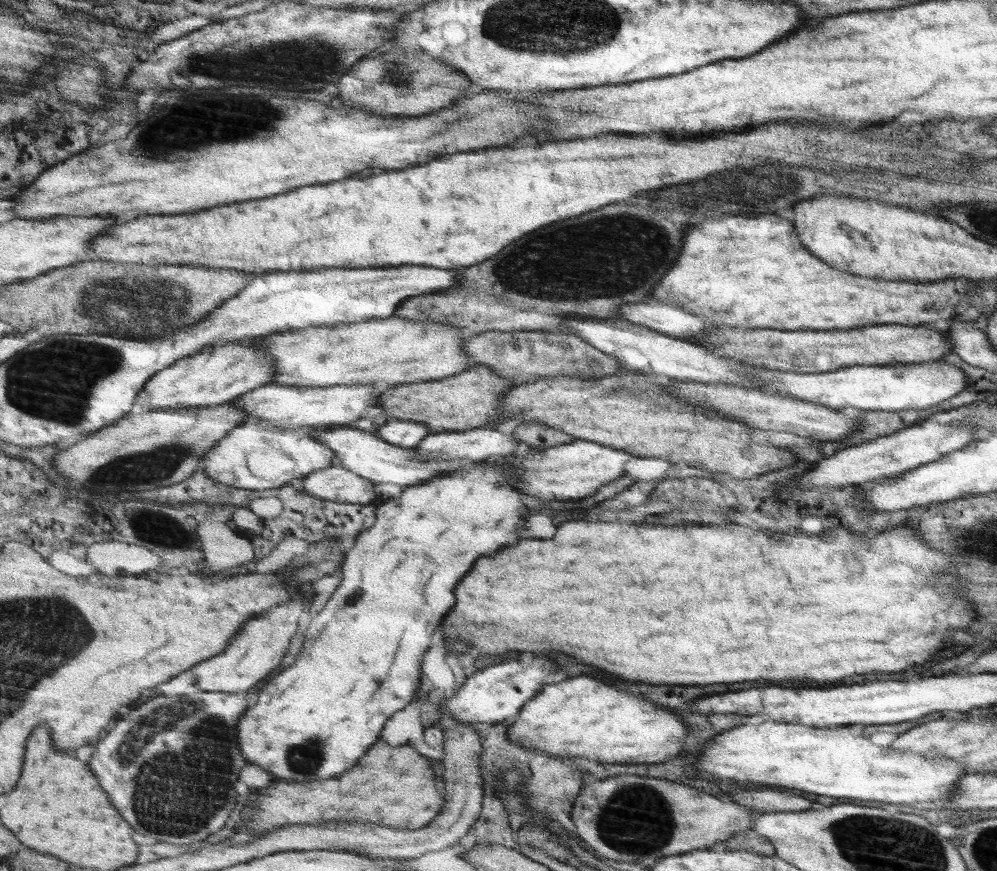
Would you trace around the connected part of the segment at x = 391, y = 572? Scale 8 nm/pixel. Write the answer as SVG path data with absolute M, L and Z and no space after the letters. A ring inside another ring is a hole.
M513 455L502 457L489 457L484 462L475 462L474 467L469 467L464 471L457 471L444 477L428 480L424 484L418 486L406 486L400 497L390 498L387 502L379 506L378 515L376 516L376 524L372 528L368 528L366 532L361 532L356 537L356 543L342 560L342 566L339 571L340 585L332 593L330 599L318 615L314 617L306 636L302 642L302 649L296 657L294 663L286 665L283 670L279 670L274 676L267 679L266 686L260 690L258 701L253 708L248 710L248 716L242 718L240 722L240 746L244 748L248 763L260 764L264 766L268 772L272 772L278 778L286 778L286 780L296 780L296 782L308 782L308 780L326 780L332 778L334 774L342 774L348 768L356 766L356 763L374 746L380 737L380 732L388 718L398 710L402 710L407 704L418 695L418 687L420 687L420 678L423 673L420 671L424 654L430 646L432 634L442 622L442 618L450 612L450 608L454 606L456 598L454 598L454 588L456 584L467 576L468 568L478 560L478 558L490 556L496 550L500 550L506 544L516 544L518 542L519 532L522 530L522 522L524 518L520 514L520 492L512 486L513 469L509 464L513 464ZM244 720L248 720L248 724L252 724L250 720L256 720L258 726L254 728L244 728Z

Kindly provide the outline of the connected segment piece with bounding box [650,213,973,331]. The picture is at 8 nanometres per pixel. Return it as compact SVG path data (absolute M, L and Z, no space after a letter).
M768 213L759 217L748 217L741 215L706 217L703 218L700 224L696 226L696 232L692 232L692 236L688 236L688 248L684 248L684 260L680 260L680 264L676 264L676 268L664 276L659 284L656 284L656 296L650 296L651 300L656 300L664 303L676 303L685 307L686 310L692 311L702 317L712 319L716 323L722 323L729 327L738 329L762 329L768 326L768 329L779 331L836 331L850 330L850 328L862 328L862 326L870 326L872 324L914 324L922 325L924 322L933 323L934 320L954 319L956 316L956 306L966 297L969 296L968 288L972 279L968 277L952 277L951 279L940 279L936 282L894 282L894 280L882 280L882 278L864 278L864 276L852 276L850 272L838 272L836 268L832 268L830 264L826 264L824 260L820 260L818 256L814 256L802 242L800 236L796 235L795 224L792 221L782 218L776 213Z

